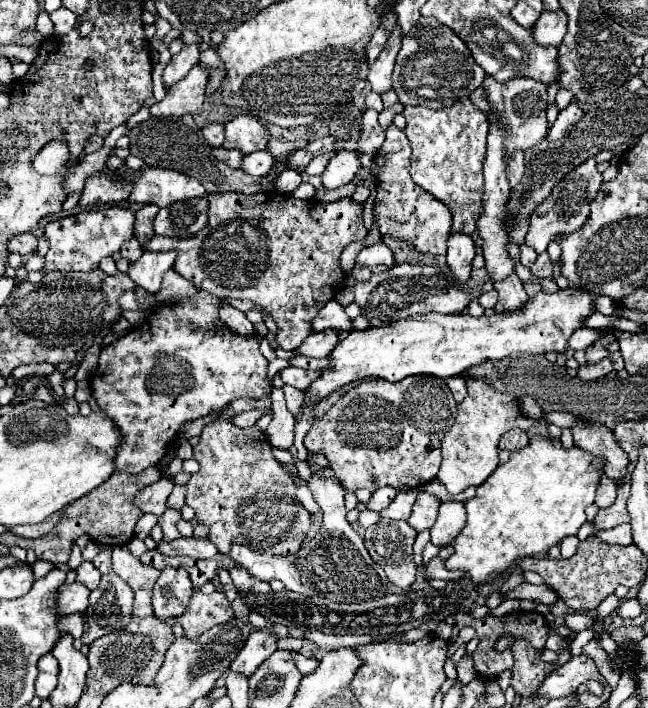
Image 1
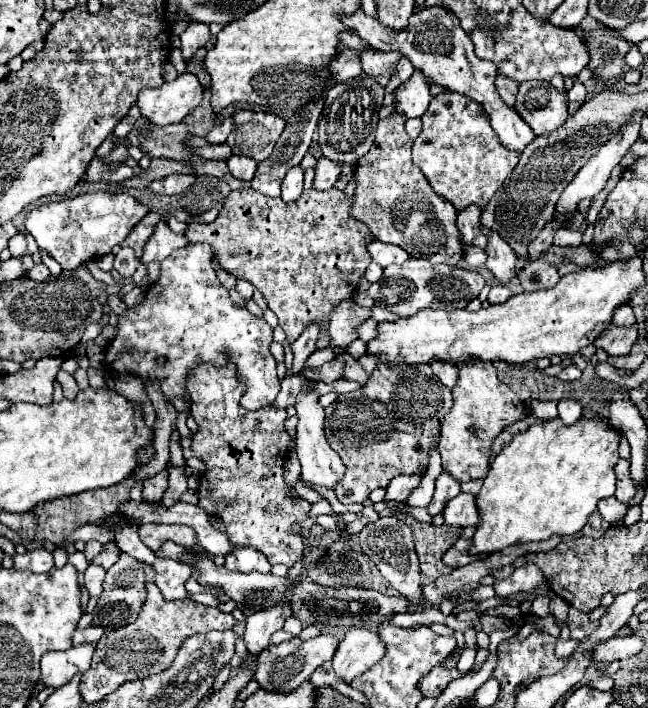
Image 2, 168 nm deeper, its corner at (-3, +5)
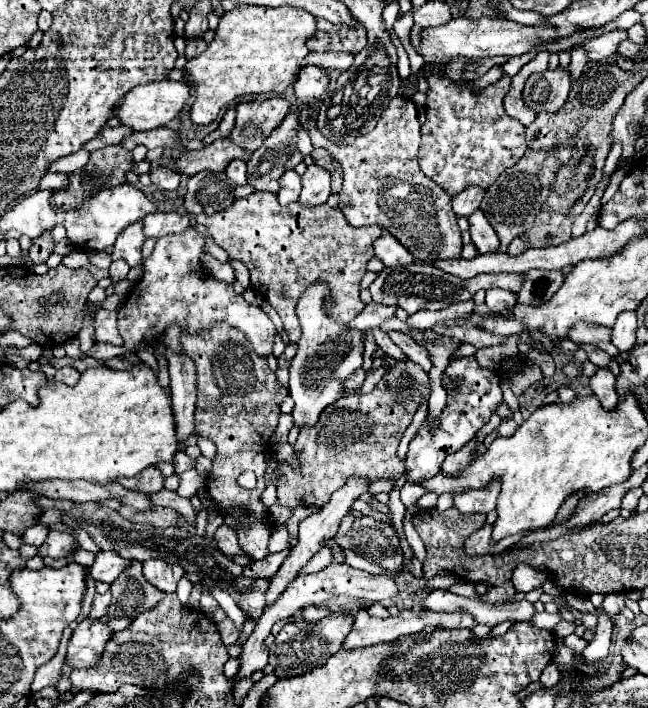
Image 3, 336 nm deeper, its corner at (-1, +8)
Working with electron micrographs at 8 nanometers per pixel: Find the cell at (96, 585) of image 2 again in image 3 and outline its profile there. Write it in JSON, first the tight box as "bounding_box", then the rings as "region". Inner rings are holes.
{"bounding_box":[90,552,128,584],"region":[[[98,552],[96,554],[96,560],[90,568],[90,574],[94,576],[94,580],[100,580],[100,582],[106,582],[106,584],[112,584],[114,578],[128,566],[128,560],[120,558],[118,554],[114,552]]]}

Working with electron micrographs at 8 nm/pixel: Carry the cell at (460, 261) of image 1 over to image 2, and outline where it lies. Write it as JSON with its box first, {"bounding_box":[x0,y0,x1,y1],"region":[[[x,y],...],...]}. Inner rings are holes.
{"bounding_box":[458,205,480,245],"region":[[[468,205],[466,209],[458,211],[458,231],[464,239],[464,245],[472,245],[472,239],[480,233],[480,207],[478,205]]]}

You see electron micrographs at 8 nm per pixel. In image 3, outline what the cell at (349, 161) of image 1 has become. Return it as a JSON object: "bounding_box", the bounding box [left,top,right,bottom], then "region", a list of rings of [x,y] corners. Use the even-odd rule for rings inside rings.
{"bounding_box":[300,164,330,206],"region":[[[312,164],[308,166],[306,174],[302,176],[302,192],[300,192],[300,202],[306,206],[314,204],[324,204],[328,200],[330,192],[330,172]]]}

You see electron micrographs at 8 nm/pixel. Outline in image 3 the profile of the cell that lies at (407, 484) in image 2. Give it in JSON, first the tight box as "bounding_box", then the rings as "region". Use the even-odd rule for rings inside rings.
{"bounding_box":[406,356,502,484],"region":[[[474,356],[452,360],[446,366],[444,374],[460,384],[460,392],[448,394],[448,404],[442,410],[438,422],[432,424],[432,430],[428,428],[428,422],[424,422],[416,438],[410,442],[410,450],[406,454],[406,482],[408,484],[420,484],[436,476],[440,472],[444,458],[460,450],[466,442],[470,442],[474,434],[490,420],[490,416],[494,414],[494,408],[502,402],[502,392],[498,386],[498,380],[500,380],[498,372],[480,368]]]}

